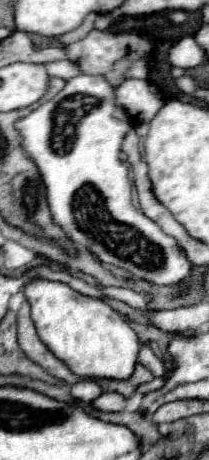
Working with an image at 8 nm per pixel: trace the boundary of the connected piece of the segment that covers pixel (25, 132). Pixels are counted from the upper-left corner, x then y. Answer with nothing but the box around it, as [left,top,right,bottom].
[16,74,192,284]

